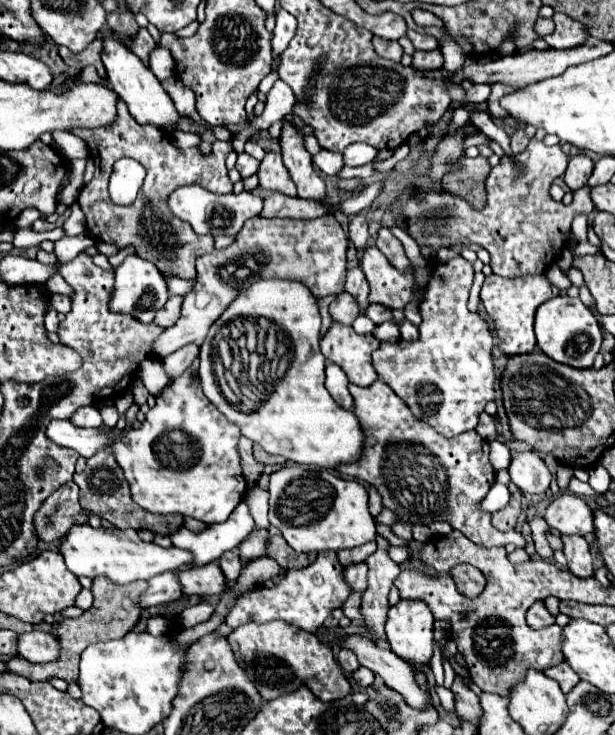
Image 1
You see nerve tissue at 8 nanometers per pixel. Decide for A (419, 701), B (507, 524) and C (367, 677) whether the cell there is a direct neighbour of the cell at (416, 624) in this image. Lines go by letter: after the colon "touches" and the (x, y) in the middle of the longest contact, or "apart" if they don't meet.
A: touches (399, 655)
B: apart
C: apart

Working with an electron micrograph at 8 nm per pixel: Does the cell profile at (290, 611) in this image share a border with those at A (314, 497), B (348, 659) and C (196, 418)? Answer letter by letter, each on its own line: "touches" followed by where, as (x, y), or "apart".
A: touches (328, 549)
B: apart
C: apart

